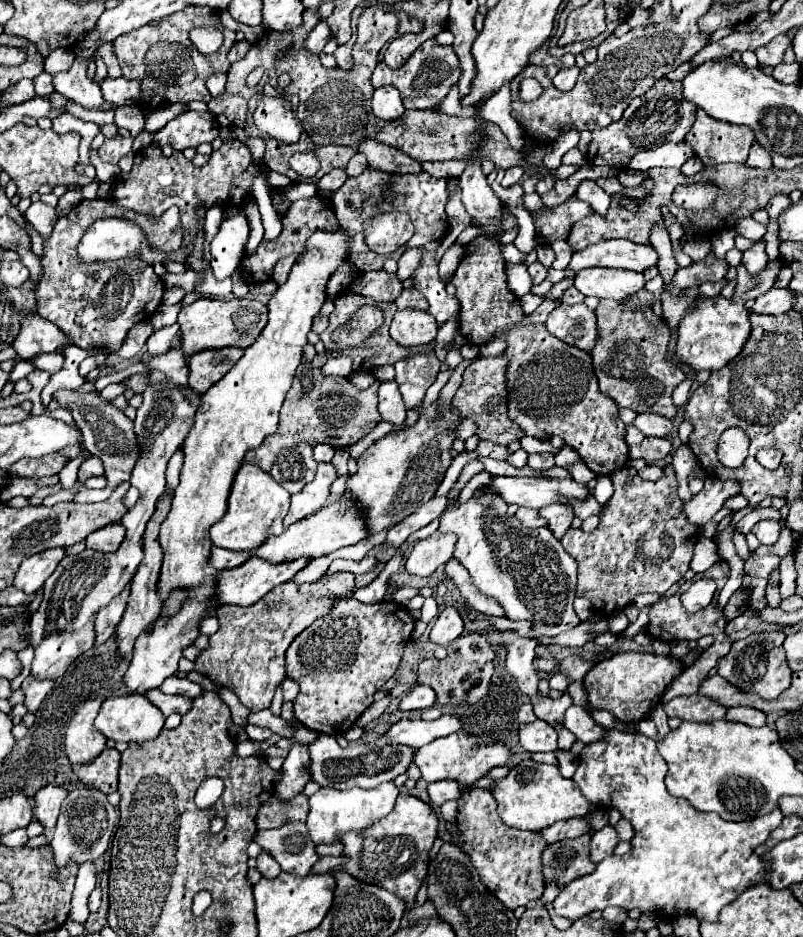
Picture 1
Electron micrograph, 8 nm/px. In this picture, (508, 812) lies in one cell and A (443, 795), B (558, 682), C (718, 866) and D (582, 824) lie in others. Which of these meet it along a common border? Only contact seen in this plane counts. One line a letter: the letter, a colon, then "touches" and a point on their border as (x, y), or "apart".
A: apart
B: apart
C: touches (582, 793)
D: touches (561, 820)

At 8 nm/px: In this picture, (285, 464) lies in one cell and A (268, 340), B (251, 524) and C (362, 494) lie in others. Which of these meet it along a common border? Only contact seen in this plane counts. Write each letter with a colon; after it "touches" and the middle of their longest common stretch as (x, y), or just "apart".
A: apart
B: touches (278, 483)
C: apart

